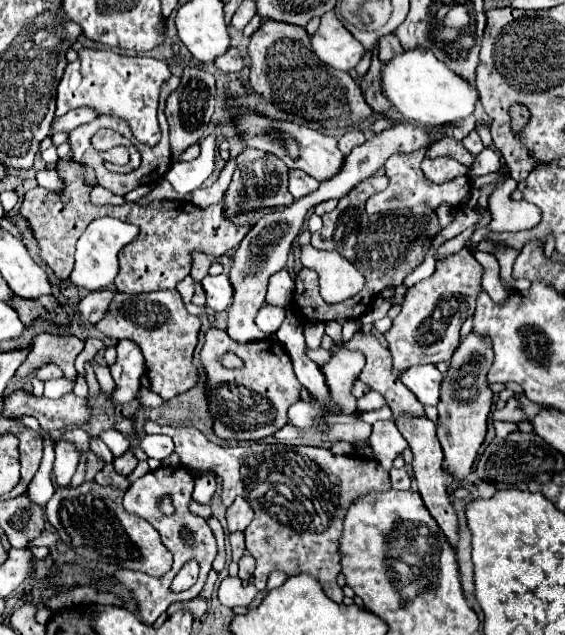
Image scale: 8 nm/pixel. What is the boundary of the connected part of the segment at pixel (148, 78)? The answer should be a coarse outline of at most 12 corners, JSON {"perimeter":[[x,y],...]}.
{"perimeter":[[81,48],[57,86],[57,116],[89,106],[161,138],[169,66]]}

